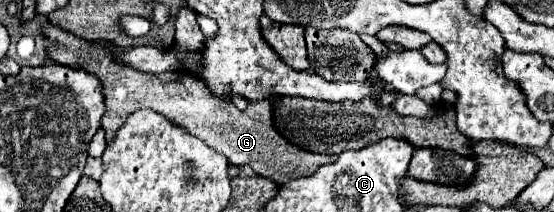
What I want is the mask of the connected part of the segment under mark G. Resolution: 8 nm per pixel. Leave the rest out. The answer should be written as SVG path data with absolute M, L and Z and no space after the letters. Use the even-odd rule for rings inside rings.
M45 20L41 26L41 34L45 36L47 44L47 56L61 64L75 70L85 70L89 74L97 74L101 78L101 88L105 90L105 114L101 118L101 126L107 134L107 142L113 140L119 126L127 120L129 114L141 108L151 108L155 112L161 112L169 122L175 126L185 128L195 138L203 140L209 148L215 152L227 156L227 160L233 166L249 164L259 176L273 178L277 184L289 182L293 178L303 178L305 174L315 172L321 164L333 162L335 156L321 156L307 150L301 150L293 144L289 144L271 124L273 108L269 100L261 102L249 102L247 110L239 110L235 104L221 104L223 98L217 98L207 86L205 80L197 78L195 74L189 74L185 70L177 72L163 72L163 74L147 74L141 70L135 70L127 66L125 62L117 60L111 52L101 50L89 44L83 38L77 38L73 34L67 34L67 30L57 28L57 24Z

